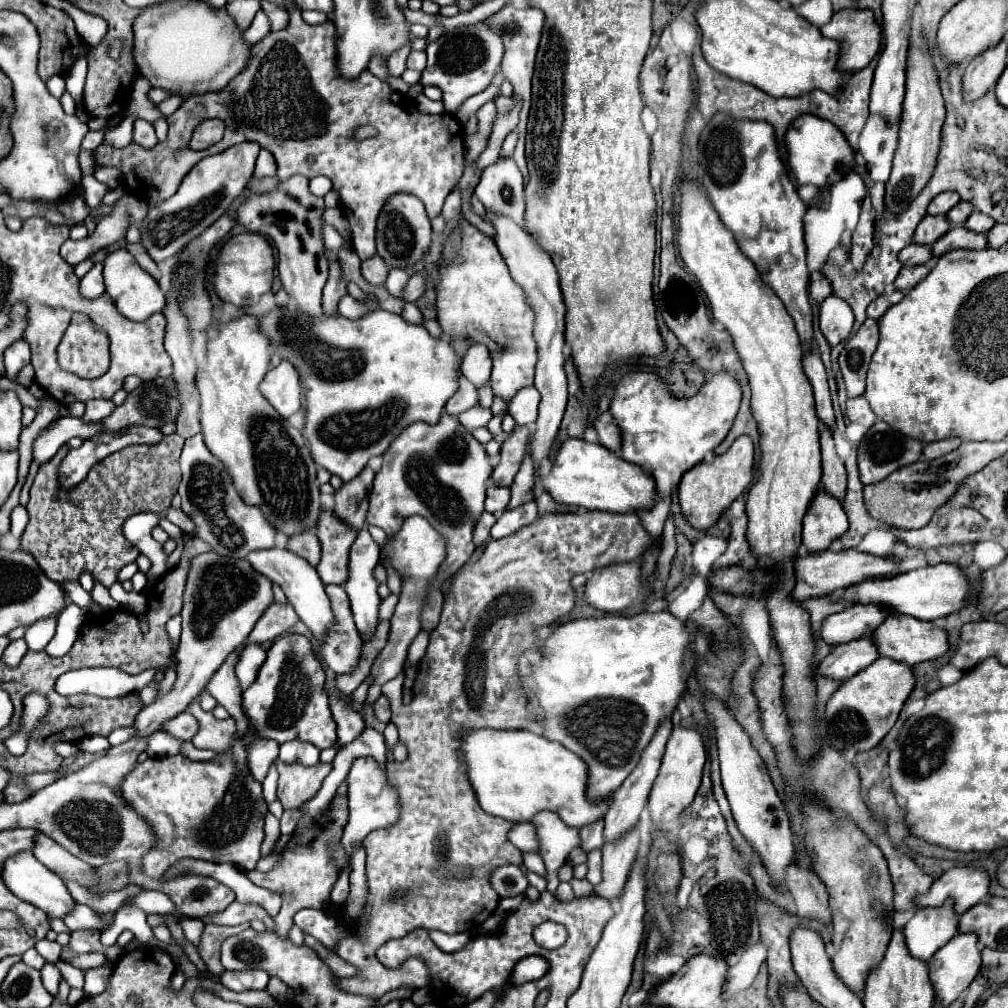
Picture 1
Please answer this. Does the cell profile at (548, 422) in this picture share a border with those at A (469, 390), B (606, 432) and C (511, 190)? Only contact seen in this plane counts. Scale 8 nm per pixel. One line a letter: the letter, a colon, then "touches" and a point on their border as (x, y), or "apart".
A: apart
B: apart
C: touches (508, 218)

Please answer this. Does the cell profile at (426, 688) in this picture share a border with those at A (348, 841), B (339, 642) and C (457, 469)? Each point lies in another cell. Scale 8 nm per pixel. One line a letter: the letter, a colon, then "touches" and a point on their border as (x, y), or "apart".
A: touches (399, 808)
B: apart
C: touches (439, 616)

